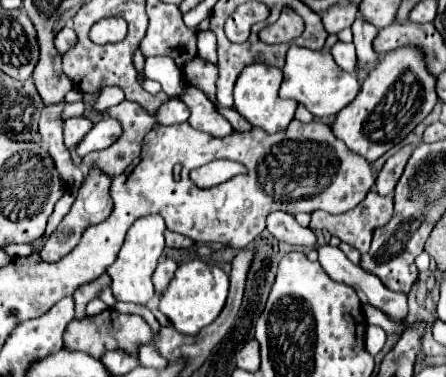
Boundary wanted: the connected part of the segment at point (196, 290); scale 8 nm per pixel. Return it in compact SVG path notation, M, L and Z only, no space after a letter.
M200 259L184 261L178 265L176 275L172 277L168 289L160 297L160 311L172 321L176 331L184 335L196 335L202 327L210 325L222 311L228 297L228 275Z

